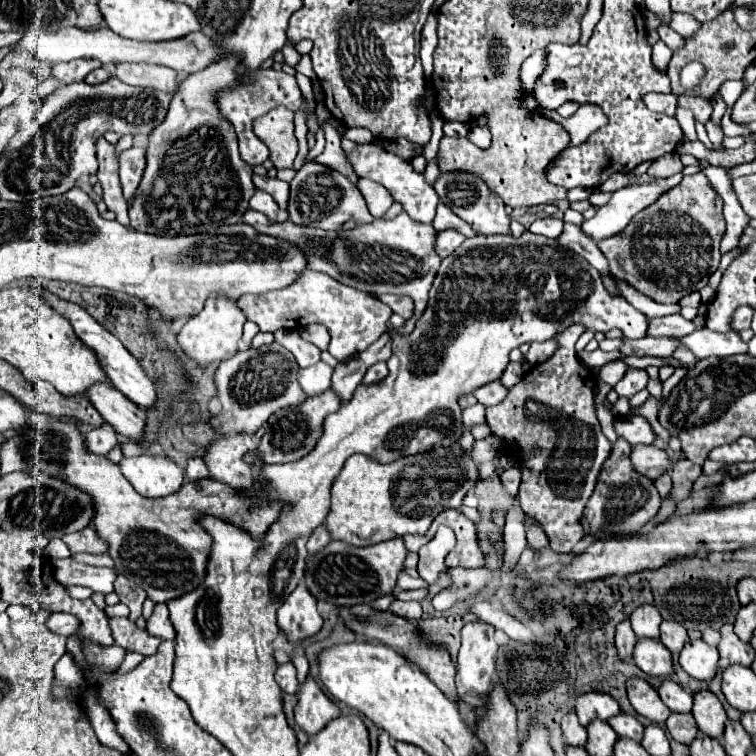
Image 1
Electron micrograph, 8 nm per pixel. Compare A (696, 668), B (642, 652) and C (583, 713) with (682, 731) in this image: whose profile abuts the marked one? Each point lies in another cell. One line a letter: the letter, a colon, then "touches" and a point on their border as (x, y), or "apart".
A: apart
B: apart
C: apart

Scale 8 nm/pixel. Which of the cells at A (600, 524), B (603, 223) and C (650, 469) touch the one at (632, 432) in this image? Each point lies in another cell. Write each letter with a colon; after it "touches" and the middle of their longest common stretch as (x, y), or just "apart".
A: touches (626, 440)
B: apart
C: touches (643, 444)

